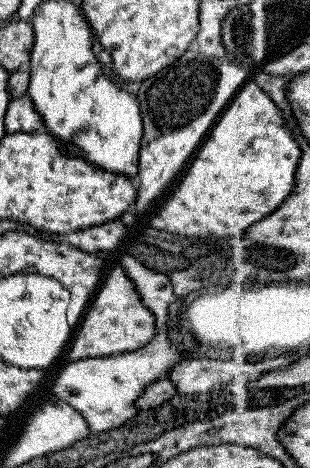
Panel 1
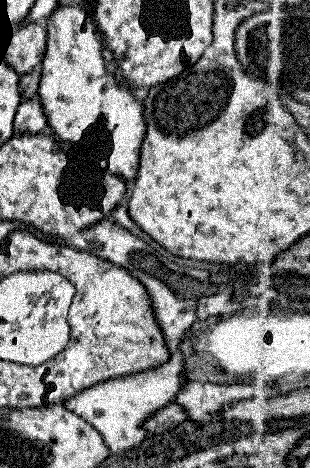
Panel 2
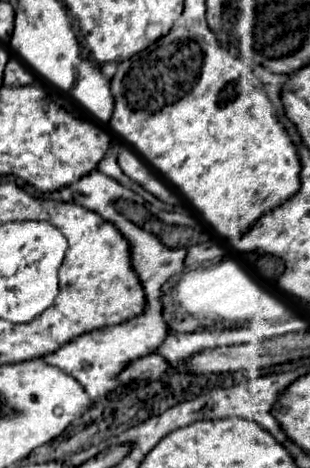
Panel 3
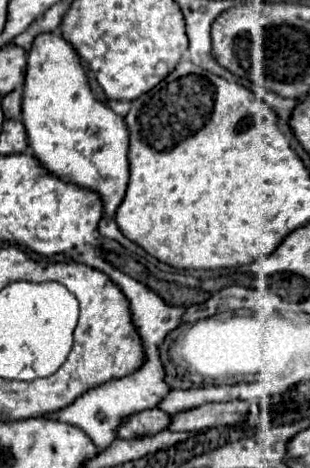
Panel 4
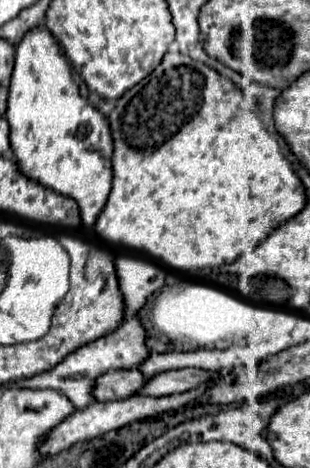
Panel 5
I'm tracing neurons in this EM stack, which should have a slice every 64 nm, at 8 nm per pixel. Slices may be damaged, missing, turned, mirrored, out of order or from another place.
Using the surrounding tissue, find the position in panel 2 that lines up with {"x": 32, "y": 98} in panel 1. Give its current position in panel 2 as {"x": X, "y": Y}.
{"x": 43, "y": 97}

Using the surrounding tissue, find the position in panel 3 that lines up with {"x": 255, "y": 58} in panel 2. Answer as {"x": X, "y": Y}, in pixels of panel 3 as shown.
{"x": 228, "y": 27}

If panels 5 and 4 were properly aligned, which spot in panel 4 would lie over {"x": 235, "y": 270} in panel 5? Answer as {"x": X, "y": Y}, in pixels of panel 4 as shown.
{"x": 251, "y": 271}

